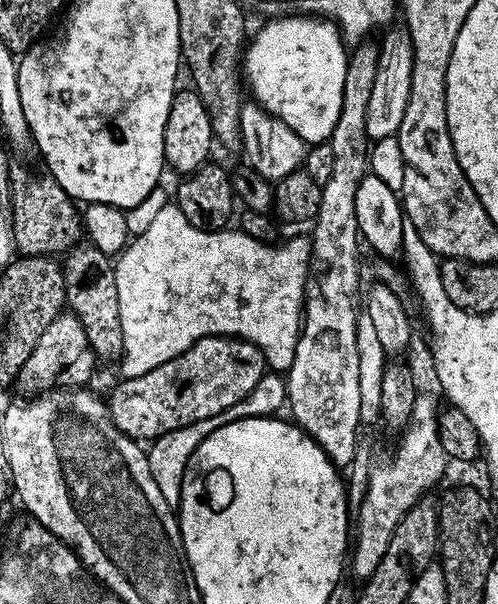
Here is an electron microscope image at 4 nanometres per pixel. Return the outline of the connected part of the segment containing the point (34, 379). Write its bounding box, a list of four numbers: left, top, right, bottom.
[16,310,96,398]

